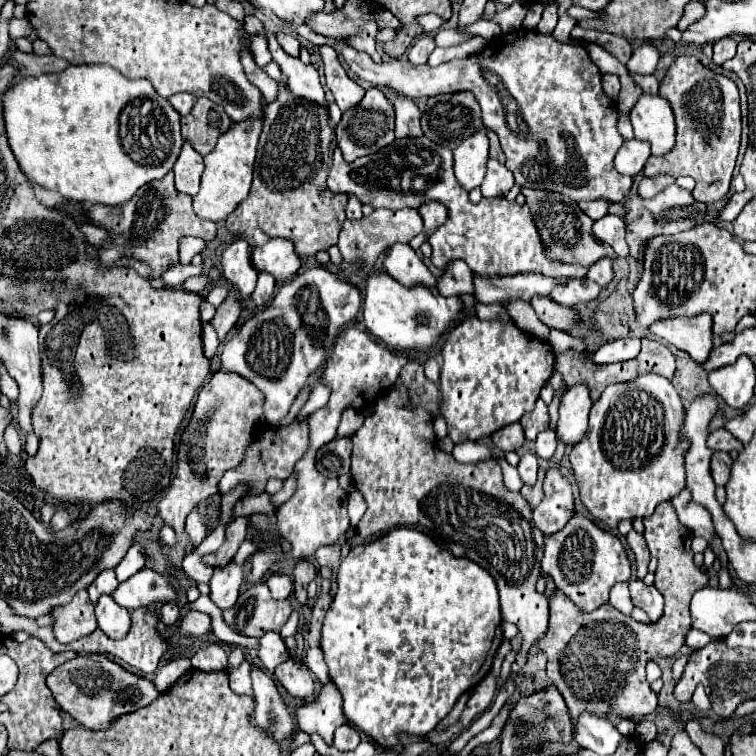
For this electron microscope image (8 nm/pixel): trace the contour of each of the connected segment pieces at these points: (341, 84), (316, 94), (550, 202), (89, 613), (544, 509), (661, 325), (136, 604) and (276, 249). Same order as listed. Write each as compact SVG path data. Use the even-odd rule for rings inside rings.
M319 46L319 54L325 64L325 78L327 78L327 88L333 92L337 106L341 112L357 106L361 98L365 96L365 90L347 76L345 68L339 62L339 56L335 48L331 46Z
M267 32L267 40L269 40L269 50L271 50L273 60L281 66L283 74L287 76L289 90L299 98L305 98L319 106L321 104L327 106L317 68L313 68L311 64L303 64L299 58L293 58L287 52L283 52L283 48L277 44L277 38L273 32Z
M523 188L521 190L527 198L527 206L531 210L531 216L535 220L535 226L541 236L541 244L545 248L545 256L553 262L561 264L581 264L589 268L595 264L595 260L601 260L605 256L613 256L613 248L609 244L603 244L593 236L593 220L579 208L577 202L569 200L567 196L561 196L559 192L547 192L547 190L531 190Z
M79 590L69 604L53 608L49 616L53 620L55 640L61 644L69 644L97 630L95 604L89 600L87 590Z
M549 468L545 474L545 498L533 512L533 522L543 534L559 532L575 514L572 486L558 468Z
M699 314L693 318L661 320L649 328L655 336L671 342L679 350L685 350L699 364L709 360L713 350L713 318Z
M147 568L137 572L129 580L121 582L111 596L117 604L121 604L127 610L153 608L159 602L177 602L178 600L177 592L169 582L169 578ZM167 592L169 596L165 598Z
M271 238L267 244L255 246L251 252L251 260L255 270L273 274L279 284L297 274L301 266L293 242L285 238Z

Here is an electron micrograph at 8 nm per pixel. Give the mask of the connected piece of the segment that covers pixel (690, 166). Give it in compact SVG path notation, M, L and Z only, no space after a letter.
M679 56L663 78L659 96L667 98L673 108L677 122L677 144L669 156L651 156L643 170L645 176L691 176L697 182L693 190L695 200L705 204L723 200L729 194L741 138L739 90L735 82L723 74L707 70L695 56Z

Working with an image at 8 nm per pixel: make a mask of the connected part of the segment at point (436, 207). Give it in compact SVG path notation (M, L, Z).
M429 200L429 202L421 204L419 212L421 212L421 216L423 216L425 228L423 228L421 234L417 234L417 236L409 242L409 246L411 246L413 250L419 250L421 244L427 242L427 238L429 238L441 224L445 224L449 210L447 210L445 204L441 204L441 202L437 202L437 200Z

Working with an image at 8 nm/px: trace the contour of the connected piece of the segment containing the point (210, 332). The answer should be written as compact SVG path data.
M205 322L203 324L203 350L205 350L205 356L207 358L213 358L217 354L217 348L219 348L219 338L217 338L217 332L213 328L211 322Z

